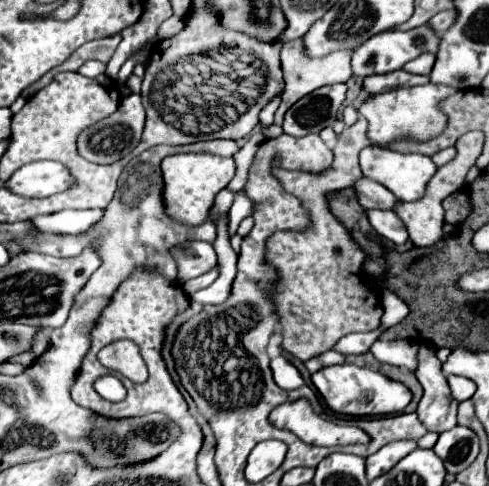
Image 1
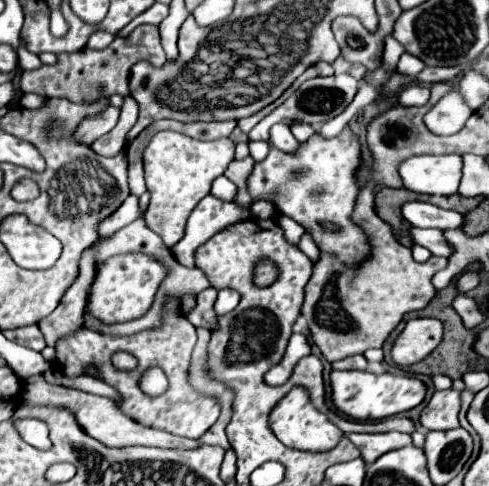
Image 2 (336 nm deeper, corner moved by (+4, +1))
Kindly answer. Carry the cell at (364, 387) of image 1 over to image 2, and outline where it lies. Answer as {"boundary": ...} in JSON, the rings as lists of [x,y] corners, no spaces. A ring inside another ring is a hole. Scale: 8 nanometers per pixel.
{"boundary":[[[331,372],[333,404],[339,412],[347,414],[353,420],[381,420],[405,410],[419,406],[425,398],[425,384],[411,376],[393,376],[393,374],[371,374],[371,372]]]}

